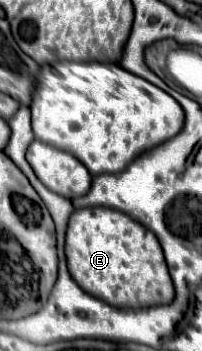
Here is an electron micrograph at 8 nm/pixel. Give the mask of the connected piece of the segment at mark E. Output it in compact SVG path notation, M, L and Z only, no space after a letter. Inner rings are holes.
M82 208L70 216L66 232L66 258L72 278L90 296L114 308L146 308L170 304L174 286L156 236L112 208Z

